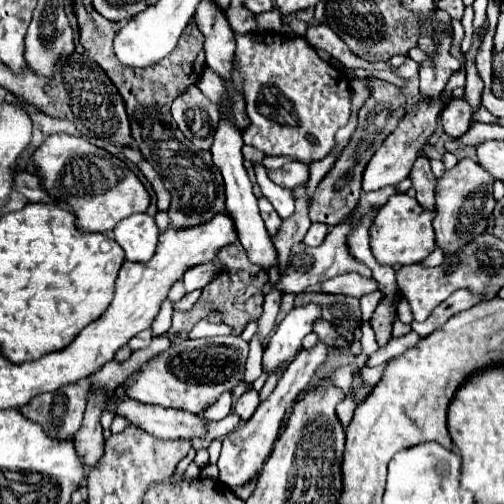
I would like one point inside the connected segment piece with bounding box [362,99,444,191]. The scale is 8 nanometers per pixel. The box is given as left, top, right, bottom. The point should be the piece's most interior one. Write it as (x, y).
(391, 163)

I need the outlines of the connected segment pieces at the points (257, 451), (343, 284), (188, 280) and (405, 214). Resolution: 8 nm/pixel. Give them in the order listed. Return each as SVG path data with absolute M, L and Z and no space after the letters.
M318 341L312 349L302 349L296 355L296 359L290 363L290 367L284 371L284 375L278 379L278 385L272 391L272 395L258 405L256 413L248 421L240 423L240 427L236 427L232 433L228 433L224 437L222 453L218 459L218 469L220 469L220 481L226 483L226 487L236 489L236 487L242 487L258 477L266 459L270 457L272 443L278 437L280 423L282 423L286 409L292 407L292 403L300 395L300 391L304 391L310 385L310 381L316 375L316 369L326 361L330 349L332 347L328 347L328 343L324 343L324 341Z
M346 273L346 275L338 275L334 279L328 279L322 283L322 291L326 293L342 293L342 295L350 295L350 297L364 297L368 293L378 291L378 283L374 283L372 277L362 277L358 273Z
M210 263L198 265L198 267L190 267L186 271L186 275L182 277L184 287L186 287L186 293L192 293L192 291L204 287L214 273L216 273L216 265L210 265Z
M406 193L390 197L388 203L380 207L370 227L370 247L376 261L382 265L394 267L396 263L410 265L426 259L436 249L432 219L434 219L434 211L424 211L420 203L408 197Z

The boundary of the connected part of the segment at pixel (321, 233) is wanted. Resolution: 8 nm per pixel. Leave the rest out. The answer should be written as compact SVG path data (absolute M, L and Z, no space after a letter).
M312 223L306 237L304 237L304 243L310 247L318 247L324 241L326 233L328 233L328 227L324 223Z

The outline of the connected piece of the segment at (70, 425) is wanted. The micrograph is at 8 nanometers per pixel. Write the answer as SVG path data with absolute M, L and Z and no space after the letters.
M70 383L58 391L36 395L20 411L30 421L40 423L50 437L66 439L82 425L86 397L88 391L84 383Z

